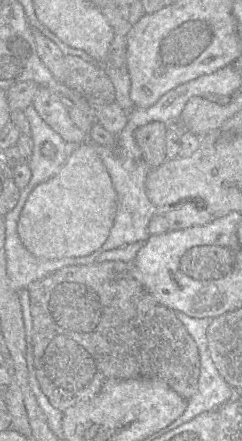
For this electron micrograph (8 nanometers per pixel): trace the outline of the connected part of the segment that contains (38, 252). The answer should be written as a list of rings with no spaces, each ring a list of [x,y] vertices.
[[[82,143],[59,173],[29,194],[17,225],[19,237],[35,257],[56,260],[83,257],[98,250],[114,224],[117,194],[95,147]]]

